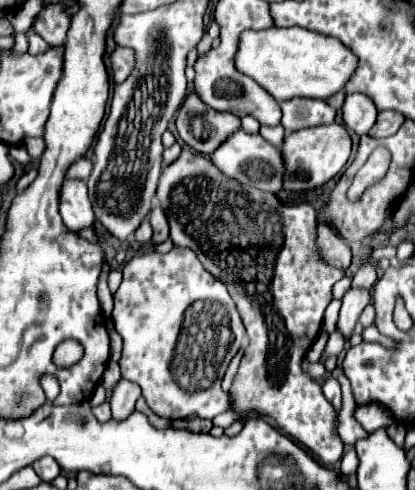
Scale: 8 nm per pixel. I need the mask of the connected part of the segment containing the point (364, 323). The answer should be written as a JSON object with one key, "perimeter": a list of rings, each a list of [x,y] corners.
{"perimeter":[[[368,305],[368,307],[364,307],[364,311],[362,311],[362,315],[360,315],[358,323],[356,323],[354,333],[358,333],[358,335],[360,335],[368,325],[372,325],[372,321],[374,321],[374,307],[372,307],[372,305]]]}

